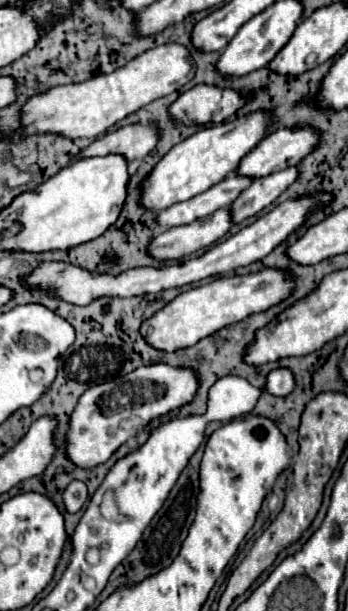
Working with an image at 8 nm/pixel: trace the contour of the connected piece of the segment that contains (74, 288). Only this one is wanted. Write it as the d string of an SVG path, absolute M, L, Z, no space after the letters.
M320 193L320 197L302 197L302 199L290 199L286 203L280 203L276 209L268 211L266 215L256 219L252 225L240 229L230 239L214 245L204 255L182 261L182 263L174 263L174 265L168 265L162 269L144 267L144 269L128 269L120 275L108 275L108 273L88 271L88 269L82 269L82 267L76 267L76 265L64 263L64 261L46 261L24 277L24 285L28 289L38 287L48 297L58 297L72 305L88 305L100 297L134 297L134 295L146 295L146 293L160 293L170 287L182 287L182 285L202 281L212 275L220 275L220 273L234 271L238 267L246 267L252 261L264 259L278 243L286 241L286 237L306 221L306 217L314 205L326 207L328 193Z

